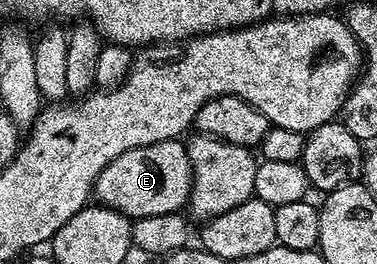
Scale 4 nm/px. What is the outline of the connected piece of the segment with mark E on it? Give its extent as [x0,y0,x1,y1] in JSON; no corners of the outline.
[94,139,192,221]

